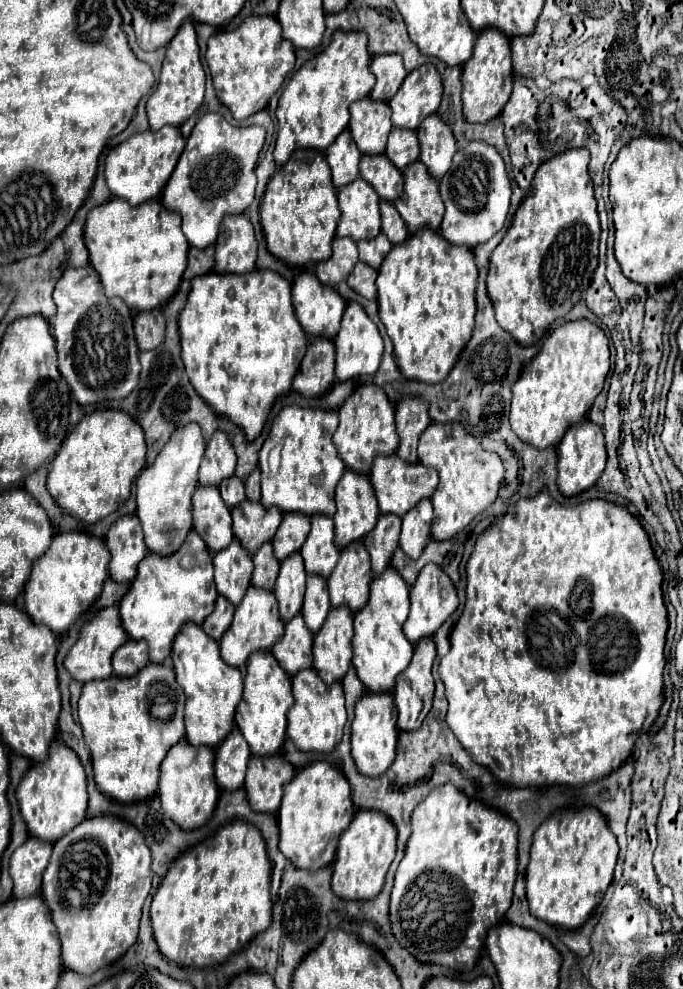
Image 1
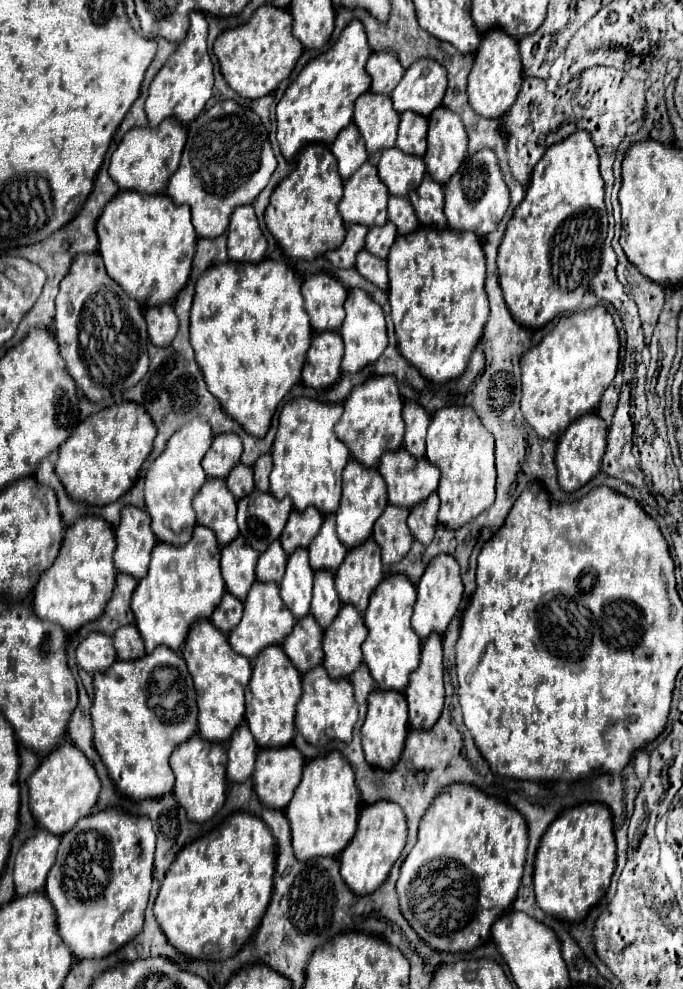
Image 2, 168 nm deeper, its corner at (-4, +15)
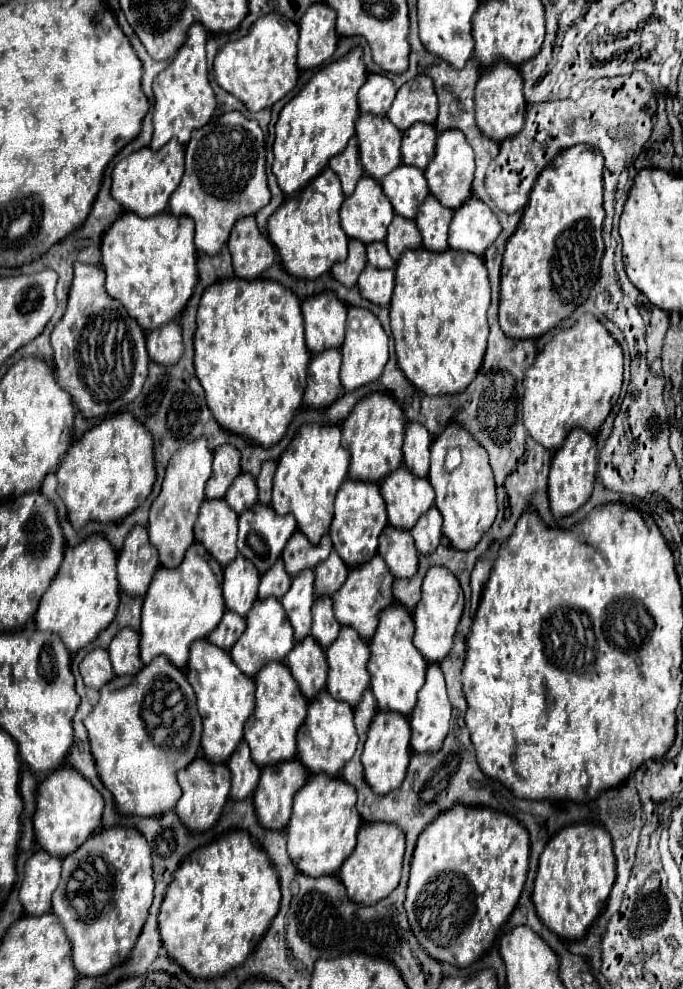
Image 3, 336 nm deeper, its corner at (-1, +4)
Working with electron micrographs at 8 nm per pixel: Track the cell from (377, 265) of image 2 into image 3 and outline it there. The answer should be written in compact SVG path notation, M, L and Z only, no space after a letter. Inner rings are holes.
M367 265L363 269L363 273L359 275L357 287L359 287L359 293L363 299L367 299L375 305L387 307L391 301L391 293L393 293L393 283L395 283L393 279L395 279L393 269L377 271L371 265Z

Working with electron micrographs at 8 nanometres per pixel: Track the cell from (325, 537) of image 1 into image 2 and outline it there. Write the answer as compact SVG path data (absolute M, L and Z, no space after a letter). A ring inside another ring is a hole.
M334 514L324 516L324 524L322 524L320 532L316 534L312 544L308 546L312 570L332 570L332 572L336 572L336 568L342 564L342 560L348 552L348 548L344 548L344 544L340 544L340 540L334 532L334 524L336 524Z

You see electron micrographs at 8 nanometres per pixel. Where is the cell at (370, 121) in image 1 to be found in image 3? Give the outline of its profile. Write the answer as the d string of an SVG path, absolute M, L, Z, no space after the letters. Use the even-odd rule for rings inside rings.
M363 113L357 119L359 157L365 173L381 181L401 165L401 131L385 115Z

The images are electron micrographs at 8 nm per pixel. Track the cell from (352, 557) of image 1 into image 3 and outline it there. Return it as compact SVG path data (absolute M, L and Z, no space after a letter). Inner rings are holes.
M375 555L369 563L361 565L361 567L353 567L349 571L347 581L343 583L343 587L333 595L333 609L335 609L335 617L341 625L349 625L353 627L361 639L371 641L379 623L379 613L381 609L387 609L389 605L395 603L393 597L393 573L389 571L389 567L385 567L385 559L381 559L381 555Z

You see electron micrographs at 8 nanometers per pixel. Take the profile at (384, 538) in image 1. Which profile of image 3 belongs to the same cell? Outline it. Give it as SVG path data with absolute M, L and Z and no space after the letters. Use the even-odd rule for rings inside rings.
M387 525L385 531L379 537L379 555L387 561L389 571L395 577L413 577L417 573L417 569L419 569L419 553L415 549L415 543L413 543L411 533L405 531L405 529L397 529L397 527Z

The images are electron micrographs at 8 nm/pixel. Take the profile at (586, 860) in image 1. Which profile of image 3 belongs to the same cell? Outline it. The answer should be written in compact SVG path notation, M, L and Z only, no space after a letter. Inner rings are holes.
M568 825L547 843L539 859L533 905L539 919L561 939L581 939L607 905L615 883L613 843L601 825Z

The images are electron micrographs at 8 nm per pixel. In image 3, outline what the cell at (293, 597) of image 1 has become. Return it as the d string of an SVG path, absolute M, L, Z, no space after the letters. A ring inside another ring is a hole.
M303 571L301 575L293 577L291 589L281 599L291 625L295 629L295 641L305 639L311 631L311 607L315 603L315 591L313 591L313 571Z

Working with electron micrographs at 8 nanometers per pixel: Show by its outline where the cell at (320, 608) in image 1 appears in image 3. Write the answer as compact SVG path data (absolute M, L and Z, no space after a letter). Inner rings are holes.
M319 597L313 605L311 635L317 639L317 643L321 643L323 649L327 649L329 643L333 643L333 639L337 639L339 629L341 629L341 625L337 623L337 619L333 615L331 597Z

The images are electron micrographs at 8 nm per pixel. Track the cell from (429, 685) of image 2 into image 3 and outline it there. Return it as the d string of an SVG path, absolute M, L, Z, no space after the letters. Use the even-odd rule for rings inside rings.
M437 663L429 665L427 669L427 679L425 679L425 685L419 693L419 699L417 699L417 705L409 717L409 725L411 725L411 747L415 753L437 753L441 751L443 747L443 739L447 737L449 729L451 729L451 703L449 703L449 697L447 697L447 691L445 691L445 679L443 679L443 673L439 669Z

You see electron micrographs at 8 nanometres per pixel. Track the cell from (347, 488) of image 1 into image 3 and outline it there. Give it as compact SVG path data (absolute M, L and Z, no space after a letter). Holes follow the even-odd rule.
M345 479L337 491L335 515L329 529L333 549L343 559L343 563L347 567L359 567L361 563L367 563L377 553L377 543L379 543L377 539L385 527L387 527L387 515L385 515L385 501L381 499L379 485Z

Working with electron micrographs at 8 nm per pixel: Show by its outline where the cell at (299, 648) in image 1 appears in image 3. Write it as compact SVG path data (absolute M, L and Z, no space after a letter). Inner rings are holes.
M313 637L297 643L293 651L287 655L287 665L301 687L301 693L311 701L319 691L325 689L327 683L327 659L323 649Z

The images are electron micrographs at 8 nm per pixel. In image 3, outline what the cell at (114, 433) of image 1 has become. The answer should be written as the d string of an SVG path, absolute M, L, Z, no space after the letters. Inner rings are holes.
M119 413L89 429L73 443L65 459L57 467L59 495L67 505L69 521L81 529L89 521L119 523L149 497L155 485L153 437L133 419L133 415Z

